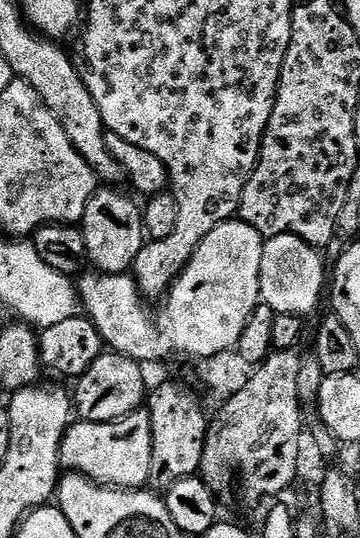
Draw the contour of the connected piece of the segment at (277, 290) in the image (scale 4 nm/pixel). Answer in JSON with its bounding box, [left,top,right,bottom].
[261,233,325,318]

